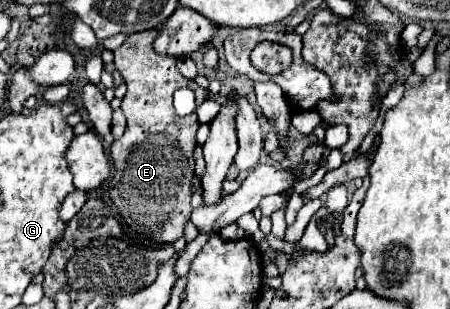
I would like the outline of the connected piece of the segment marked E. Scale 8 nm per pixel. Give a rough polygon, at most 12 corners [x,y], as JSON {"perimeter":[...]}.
{"perimeter":[[160,26],[114,50],[128,92],[108,194],[160,244],[184,234],[198,116]]}

